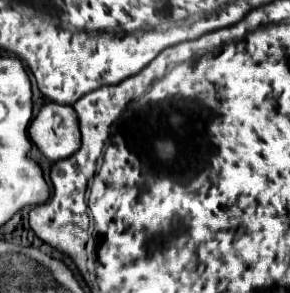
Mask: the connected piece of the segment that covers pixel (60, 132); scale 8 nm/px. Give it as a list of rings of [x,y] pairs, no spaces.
[[[47,103],[33,119],[29,135],[49,161],[65,159],[73,155],[81,143],[77,113],[69,105]]]

